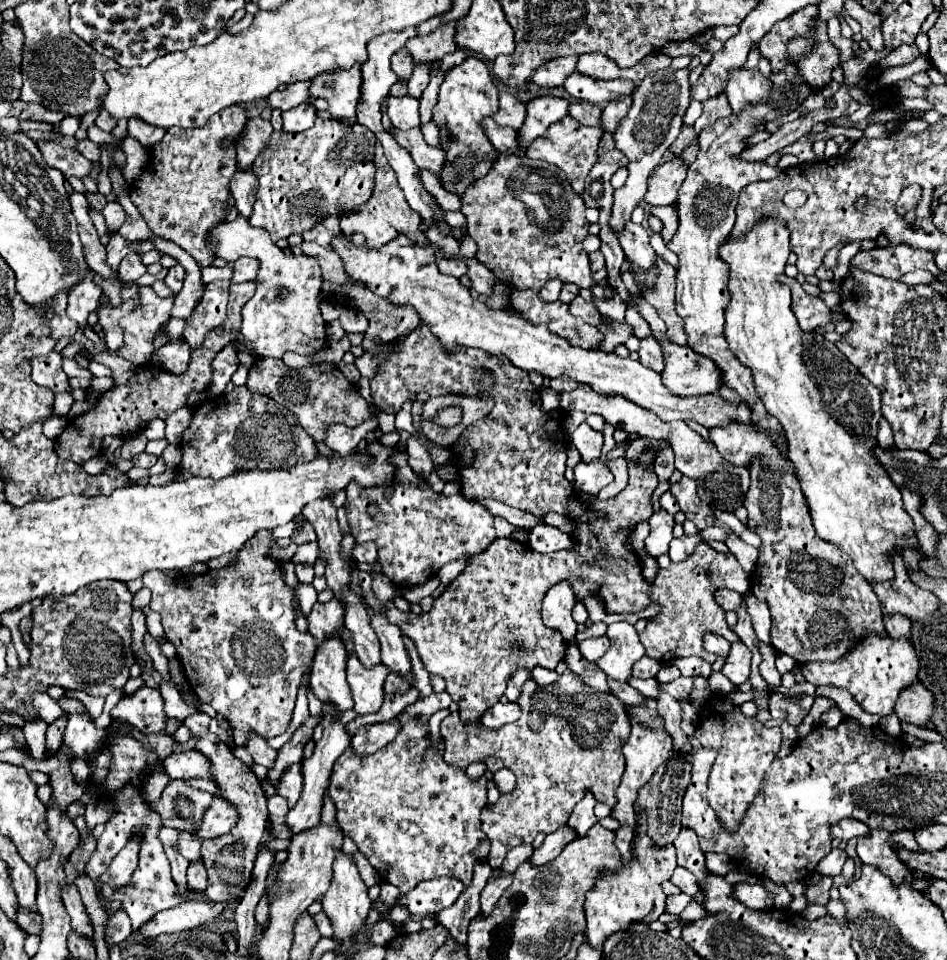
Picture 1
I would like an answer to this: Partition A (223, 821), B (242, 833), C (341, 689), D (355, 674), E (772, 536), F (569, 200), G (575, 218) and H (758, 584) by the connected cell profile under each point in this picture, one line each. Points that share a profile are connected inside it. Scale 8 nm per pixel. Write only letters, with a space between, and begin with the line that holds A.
A
B
C
D
E H
F G

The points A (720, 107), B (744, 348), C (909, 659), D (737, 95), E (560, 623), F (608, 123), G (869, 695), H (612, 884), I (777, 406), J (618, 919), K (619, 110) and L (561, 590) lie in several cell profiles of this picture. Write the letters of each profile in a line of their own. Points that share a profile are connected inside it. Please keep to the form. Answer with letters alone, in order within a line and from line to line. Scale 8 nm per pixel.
A
B I
C G
D
E L
F K
H J

